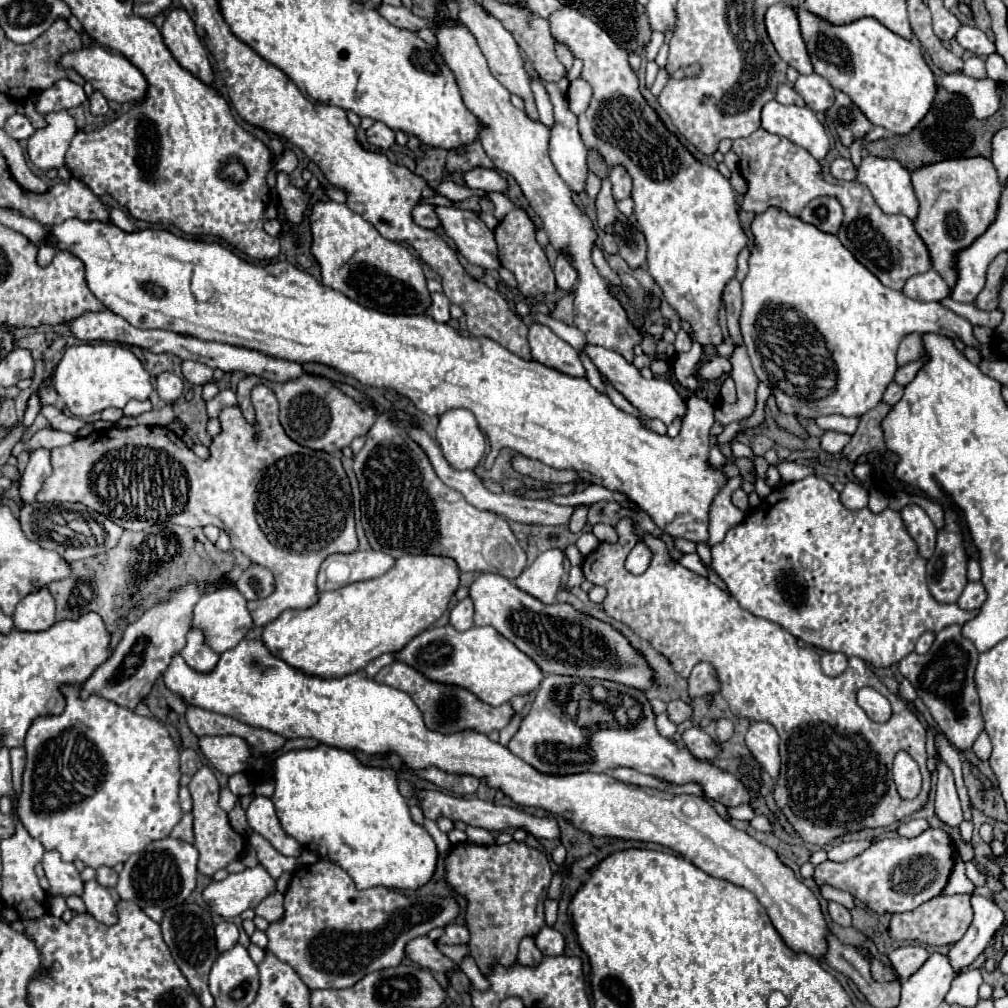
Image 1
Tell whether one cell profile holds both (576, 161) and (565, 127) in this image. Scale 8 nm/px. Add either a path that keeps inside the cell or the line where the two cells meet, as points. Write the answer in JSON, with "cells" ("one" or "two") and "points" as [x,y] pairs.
{"cells":"one","points":[[565,144]]}

